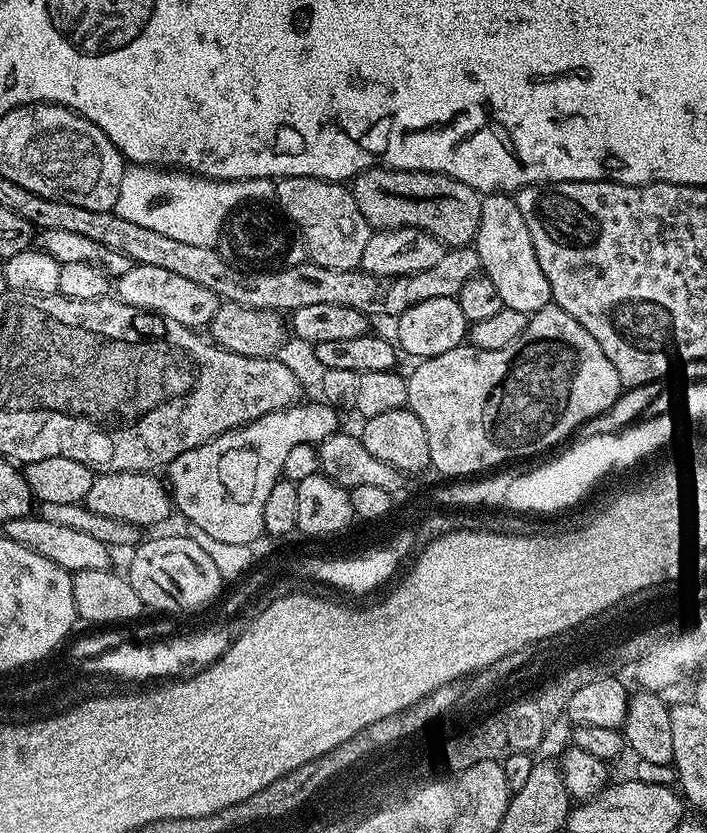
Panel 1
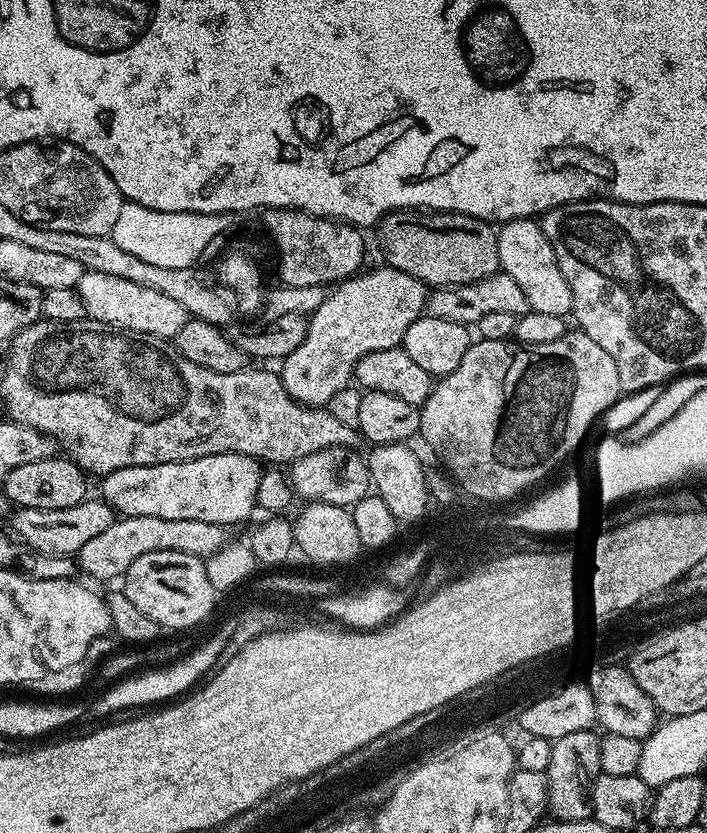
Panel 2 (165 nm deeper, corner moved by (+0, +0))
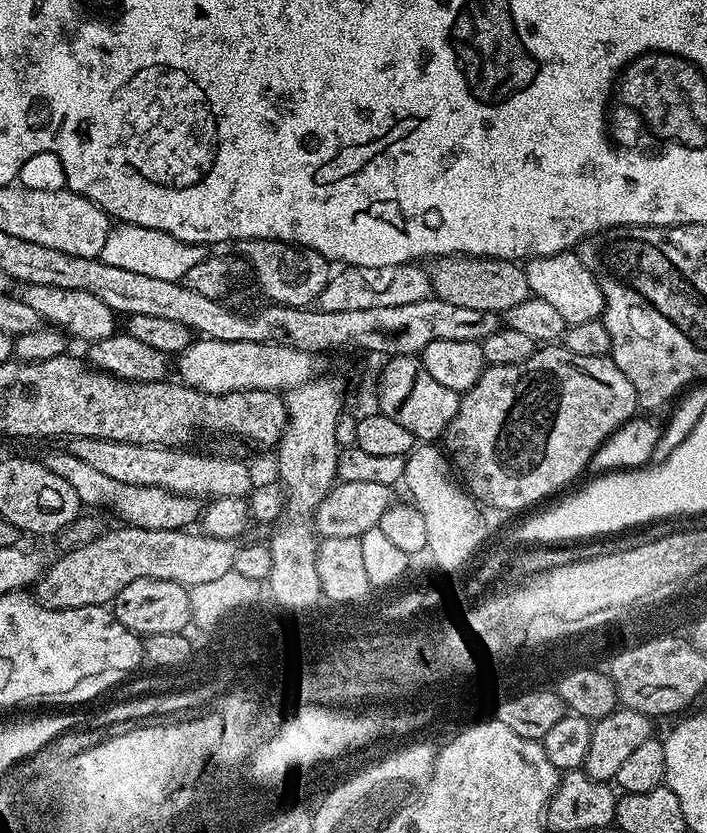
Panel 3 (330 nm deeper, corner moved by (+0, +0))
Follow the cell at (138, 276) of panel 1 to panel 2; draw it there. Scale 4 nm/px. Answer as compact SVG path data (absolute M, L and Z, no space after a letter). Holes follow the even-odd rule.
M85 271L84 277L76 283L82 302L86 306L91 319L107 324L113 330L127 330L141 332L151 336L174 338L178 330L182 330L190 316L182 305L167 297L158 290L142 286L126 278L115 277L113 274L104 274Z

